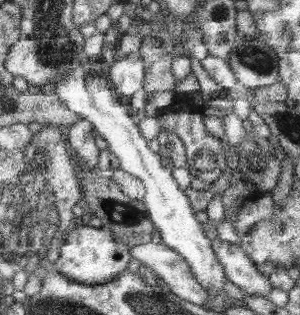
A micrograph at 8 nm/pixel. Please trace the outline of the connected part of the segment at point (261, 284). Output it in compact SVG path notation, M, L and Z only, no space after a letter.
M219 237L212 240L212 246L226 269L228 281L251 296L267 296L273 291L275 287L270 277L262 273L243 246L220 240Z

